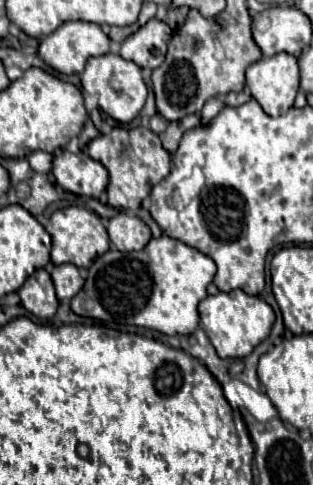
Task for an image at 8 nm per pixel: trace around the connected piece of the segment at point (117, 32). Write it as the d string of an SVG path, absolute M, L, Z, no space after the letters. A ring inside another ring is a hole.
M139 19L139 23L135 23L135 25L111 27L111 29L109 29L109 39L111 39L111 41L117 41L117 43L123 43L123 41L125 41L131 33L135 33L139 27L141 27L141 19Z

